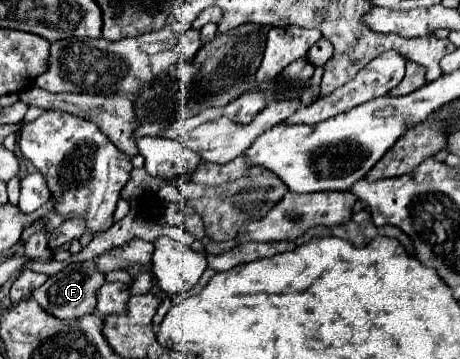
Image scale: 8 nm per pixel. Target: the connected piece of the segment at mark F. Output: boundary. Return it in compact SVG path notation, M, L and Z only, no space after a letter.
M88 260L84 264L68 264L64 270L60 270L58 274L50 276L44 286L36 288L32 292L32 298L46 310L50 312L52 316L58 316L58 318L66 318L66 320L72 320L72 318L78 318L78 316L84 316L88 312L94 312L96 310L96 290L106 282L104 274L98 270L98 264L96 260Z

